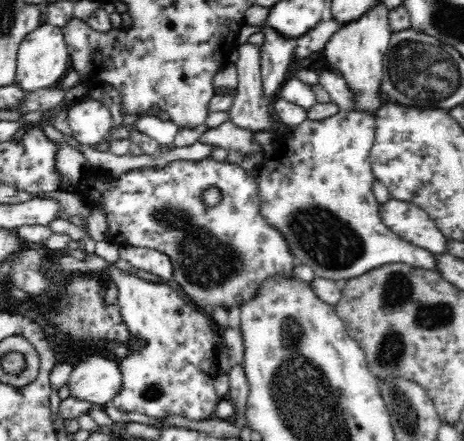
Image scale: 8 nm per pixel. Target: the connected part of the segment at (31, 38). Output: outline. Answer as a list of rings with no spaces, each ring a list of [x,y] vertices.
[[[46,23],[29,32],[20,43],[17,53],[17,84],[26,92],[56,87],[70,70],[70,55],[63,29]]]

